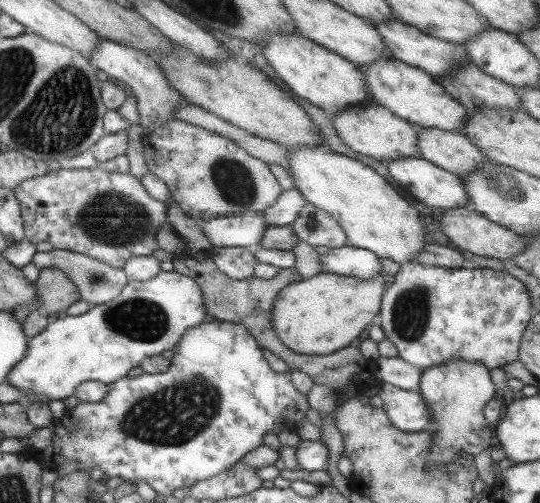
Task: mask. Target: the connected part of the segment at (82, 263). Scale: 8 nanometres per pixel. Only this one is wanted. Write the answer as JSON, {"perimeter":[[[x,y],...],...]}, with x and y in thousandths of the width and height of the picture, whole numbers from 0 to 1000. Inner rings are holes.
{"perimeter":[[[98,495],[89,501],[67,499],[67,505],[59,511],[59,525],[65,525],[72,535],[96,531],[115,537],[141,567],[141,573],[144,573],[150,594],[159,596],[167,606],[193,604],[193,600],[211,596],[239,559],[228,535],[211,533],[169,509],[128,497]]]}

